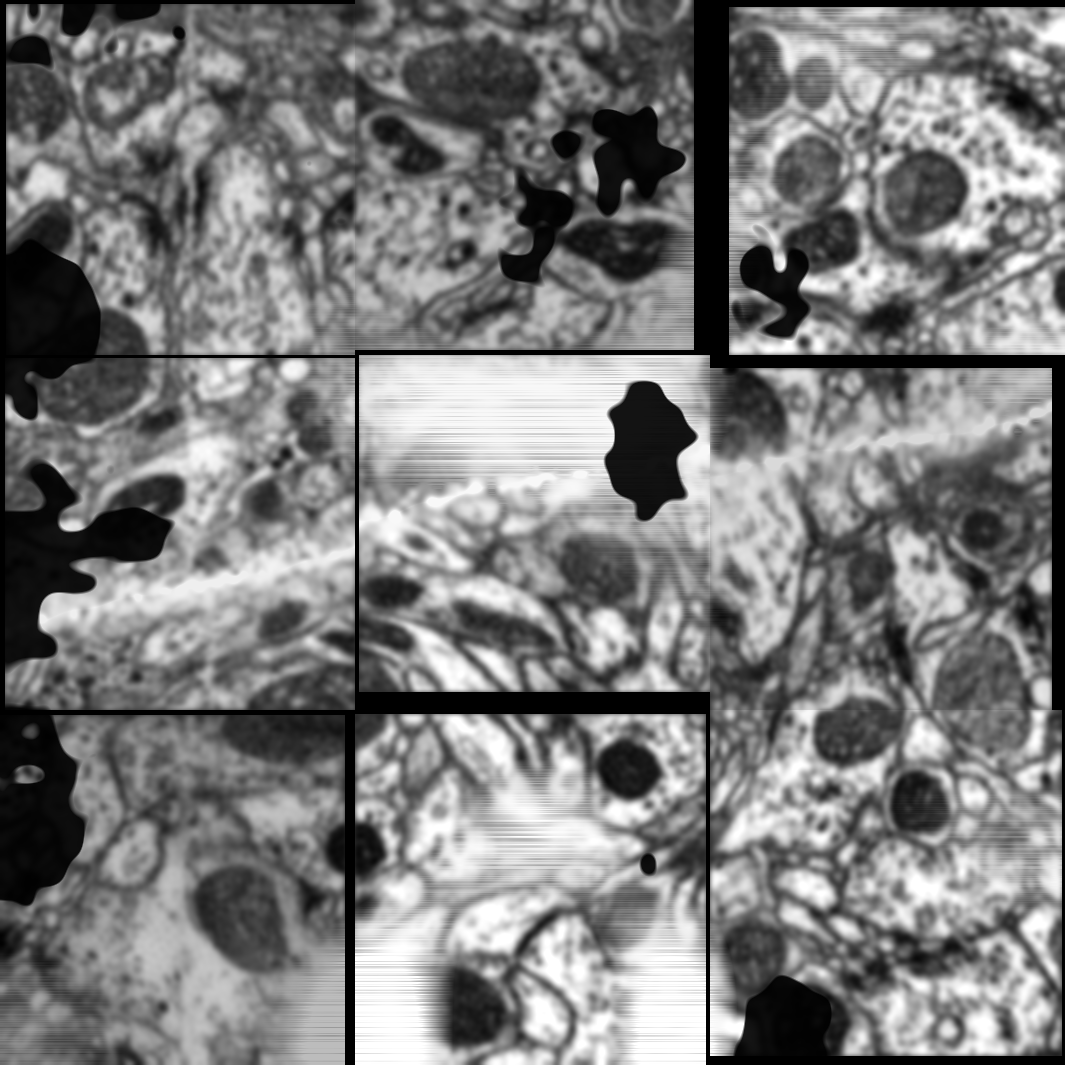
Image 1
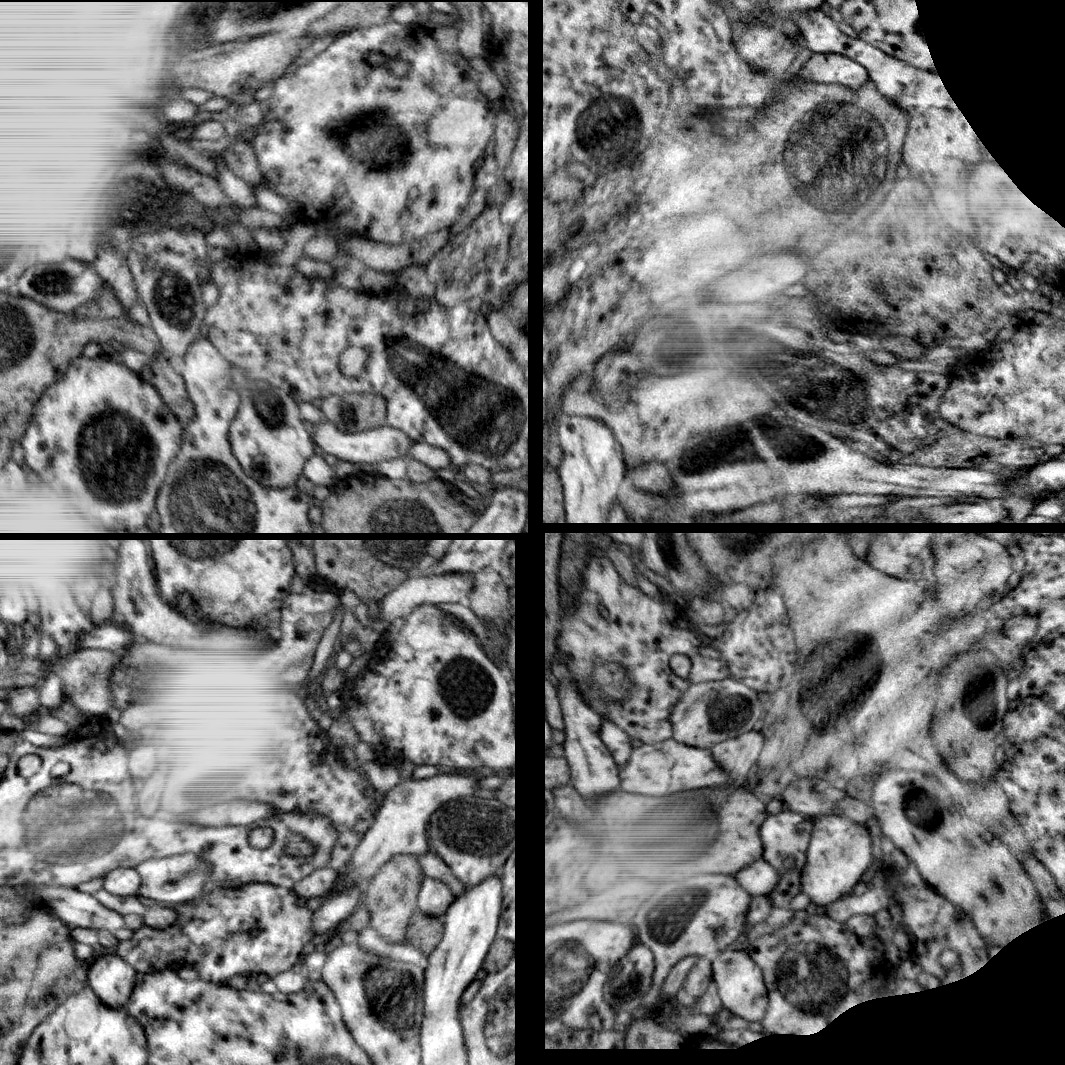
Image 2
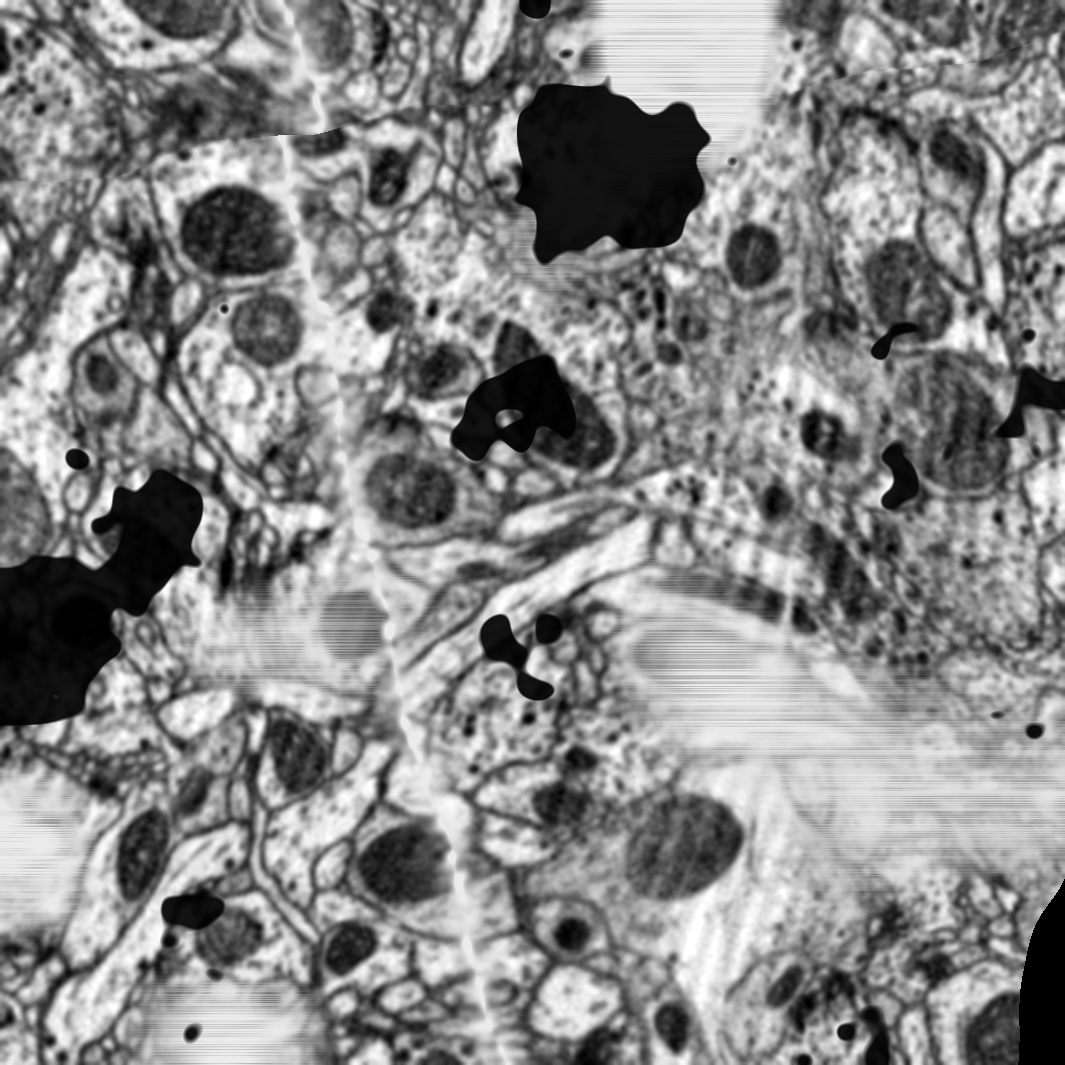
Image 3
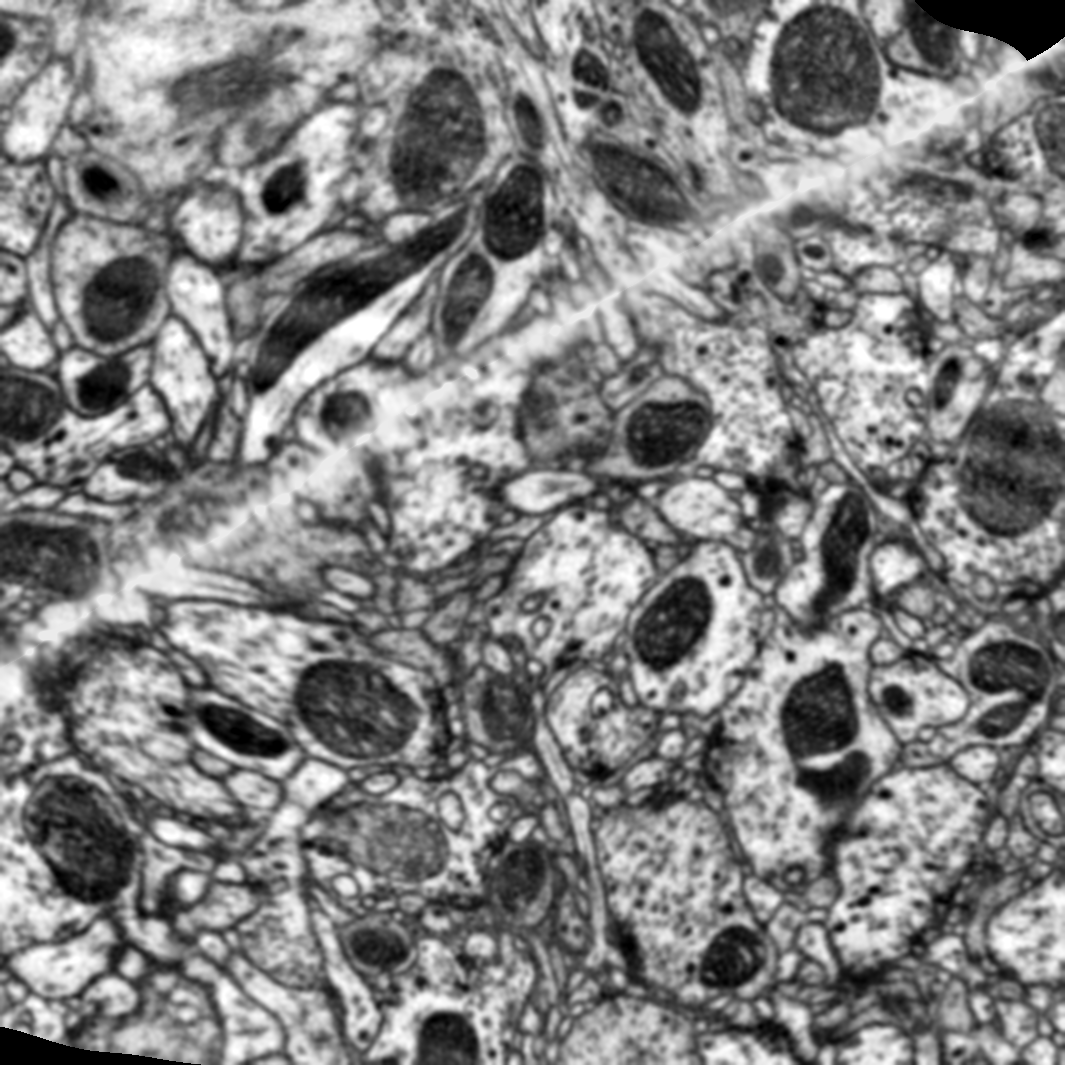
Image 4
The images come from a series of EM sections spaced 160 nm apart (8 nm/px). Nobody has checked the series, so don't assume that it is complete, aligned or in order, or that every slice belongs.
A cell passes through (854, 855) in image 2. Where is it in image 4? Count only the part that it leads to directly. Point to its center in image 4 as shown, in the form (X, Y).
(42, 107)

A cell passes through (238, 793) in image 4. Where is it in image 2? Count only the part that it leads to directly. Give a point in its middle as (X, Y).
(121, 881)

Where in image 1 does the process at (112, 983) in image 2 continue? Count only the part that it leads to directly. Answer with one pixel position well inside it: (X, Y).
(1056, 878)

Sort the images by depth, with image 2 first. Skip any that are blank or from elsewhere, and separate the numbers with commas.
2, 3, 1, 4

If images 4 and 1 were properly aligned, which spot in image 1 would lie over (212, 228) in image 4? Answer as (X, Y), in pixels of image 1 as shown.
(380, 913)

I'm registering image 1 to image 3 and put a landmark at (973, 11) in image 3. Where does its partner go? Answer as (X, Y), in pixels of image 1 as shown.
(77, 77)

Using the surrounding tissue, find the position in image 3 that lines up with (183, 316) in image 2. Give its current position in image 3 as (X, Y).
(380, 224)

